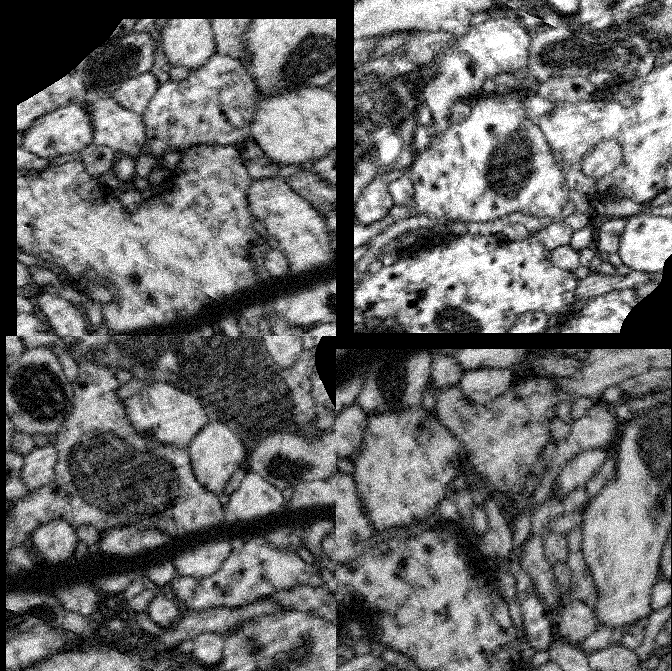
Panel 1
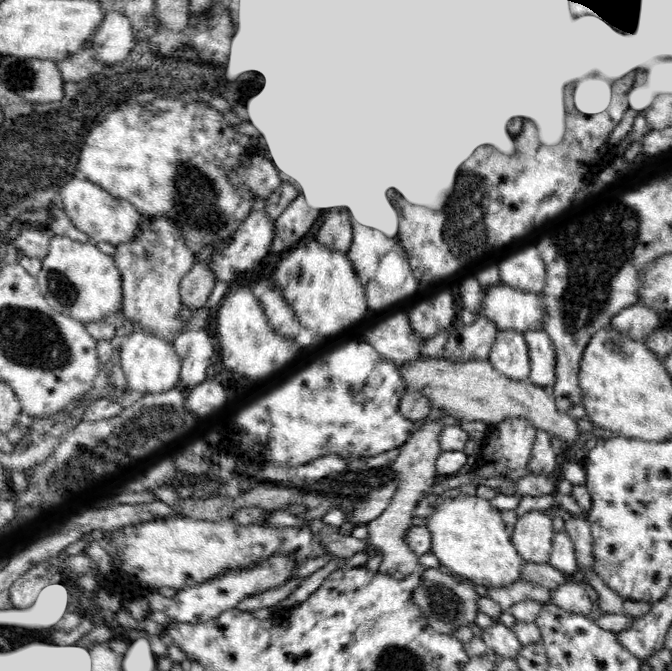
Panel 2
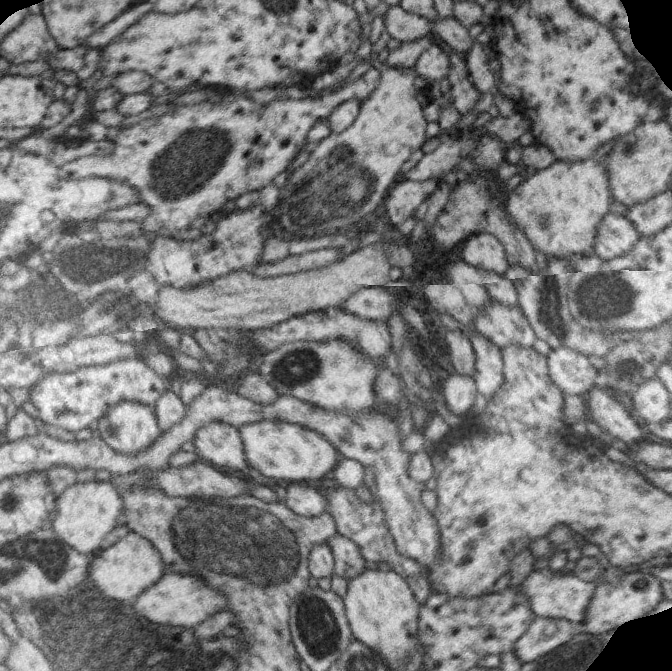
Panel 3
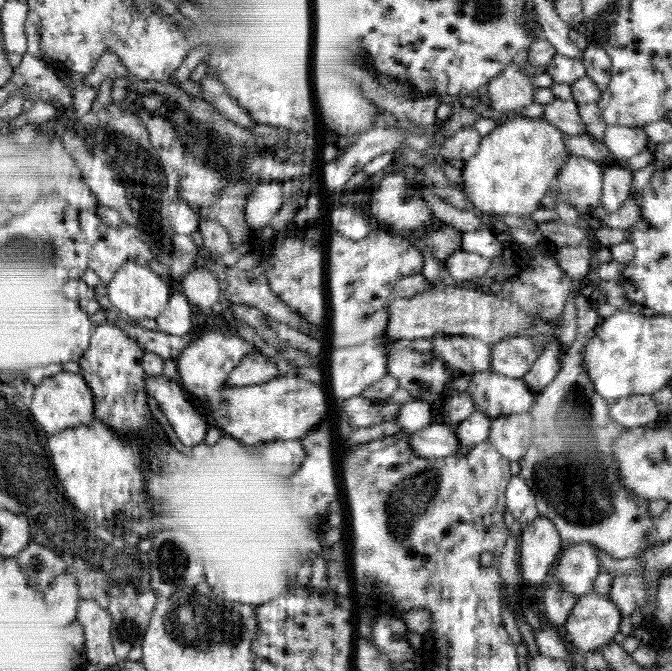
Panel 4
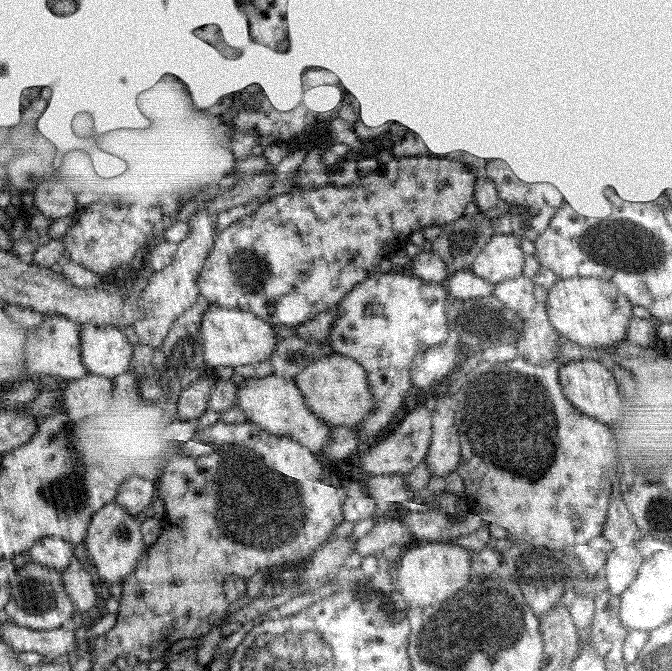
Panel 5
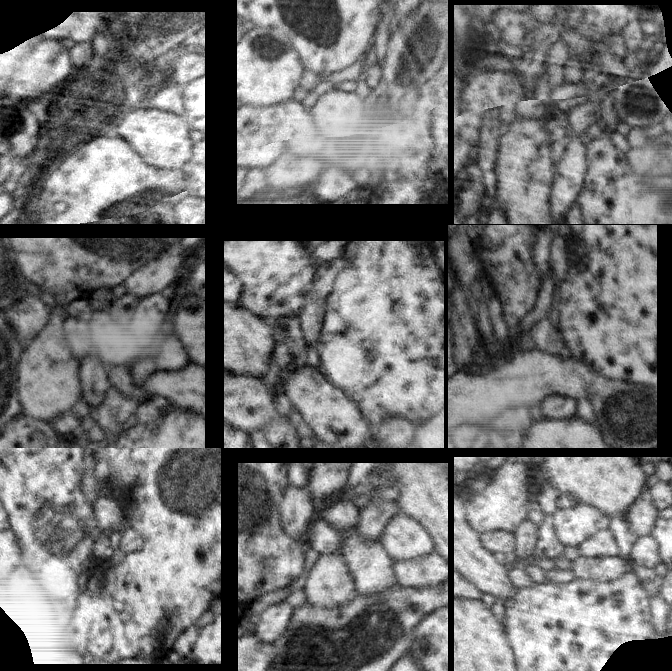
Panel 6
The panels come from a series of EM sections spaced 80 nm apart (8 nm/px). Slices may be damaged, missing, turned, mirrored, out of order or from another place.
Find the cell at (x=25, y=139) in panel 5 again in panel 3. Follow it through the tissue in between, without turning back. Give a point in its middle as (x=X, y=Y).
(x=403, y=28)

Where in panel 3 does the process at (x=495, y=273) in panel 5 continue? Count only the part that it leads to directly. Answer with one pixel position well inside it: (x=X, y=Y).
(x=129, y=429)

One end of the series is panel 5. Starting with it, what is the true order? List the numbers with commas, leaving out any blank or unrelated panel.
5, 6, 2, 4, 1, 3

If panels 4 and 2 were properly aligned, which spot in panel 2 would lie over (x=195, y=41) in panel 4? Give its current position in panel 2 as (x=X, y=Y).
(x=75, y=540)

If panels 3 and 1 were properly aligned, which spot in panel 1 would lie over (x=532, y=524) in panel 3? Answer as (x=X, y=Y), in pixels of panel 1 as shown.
(x=157, y=205)

